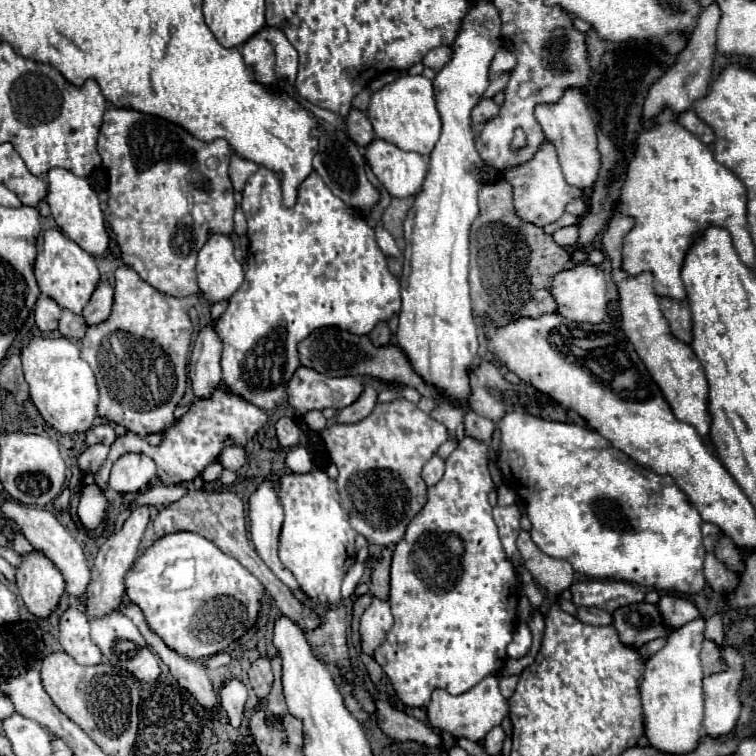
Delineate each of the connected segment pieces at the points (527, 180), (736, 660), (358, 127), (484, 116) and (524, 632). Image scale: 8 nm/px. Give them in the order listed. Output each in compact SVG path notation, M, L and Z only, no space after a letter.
M545 142L541 146L539 154L531 162L527 162L523 166L515 166L511 170L503 170L503 178L513 186L515 208L517 208L519 218L523 218L525 222L531 222L535 226L545 226L545 224L559 220L559 216L565 212L565 206L573 198L581 196L579 188L573 188L565 182L563 174L561 174L561 166L557 162L555 148L549 142Z
M721 648L721 652L729 670L707 676L703 680L703 694L705 694L703 728L709 738L721 738L729 734L735 728L741 712L739 684L743 680L745 656L731 648Z
M351 110L347 116L347 130L349 136L359 144L359 146L369 146L375 140L375 132L371 122L367 120L367 116L361 110Z
M481 100L473 110L471 110L471 120L473 122L487 122L493 116L497 116L499 106L493 100Z
M520 622L514 630L511 644L507 646L507 656L509 658L521 658L523 654L527 654L531 644L532 635L528 625L525 622Z

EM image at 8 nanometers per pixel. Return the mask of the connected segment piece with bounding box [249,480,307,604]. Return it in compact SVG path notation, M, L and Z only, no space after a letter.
M265 480L259 490L249 498L249 518L251 518L251 540L255 544L255 550L257 554L261 556L261 560L269 566L269 570L293 592L293 596L305 604L307 602L307 596L303 594L301 586L297 584L295 576L281 564L279 556L277 556L277 544L279 544L279 530L281 530L281 524L283 524L283 508L279 506L279 500L277 500L277 494L275 494L275 488L269 480Z

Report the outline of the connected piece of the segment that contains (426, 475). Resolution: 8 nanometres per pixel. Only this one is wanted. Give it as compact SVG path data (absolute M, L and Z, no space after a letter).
M435 454L435 456L423 466L421 478L425 480L427 486L435 486L435 484L443 478L443 472L445 472L445 462Z

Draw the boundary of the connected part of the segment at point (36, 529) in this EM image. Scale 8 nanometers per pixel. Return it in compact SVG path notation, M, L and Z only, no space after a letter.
M15 500L1 504L1 510L5 516L13 518L19 524L21 534L31 542L31 546L35 550L43 552L57 566L57 570L61 570L65 584L67 584L67 594L73 596L77 602L85 602L87 600L87 588L91 584L91 570L89 570L87 558L85 558L81 546L75 542L75 538L57 522L55 514L51 510L43 510L37 506L23 506Z

